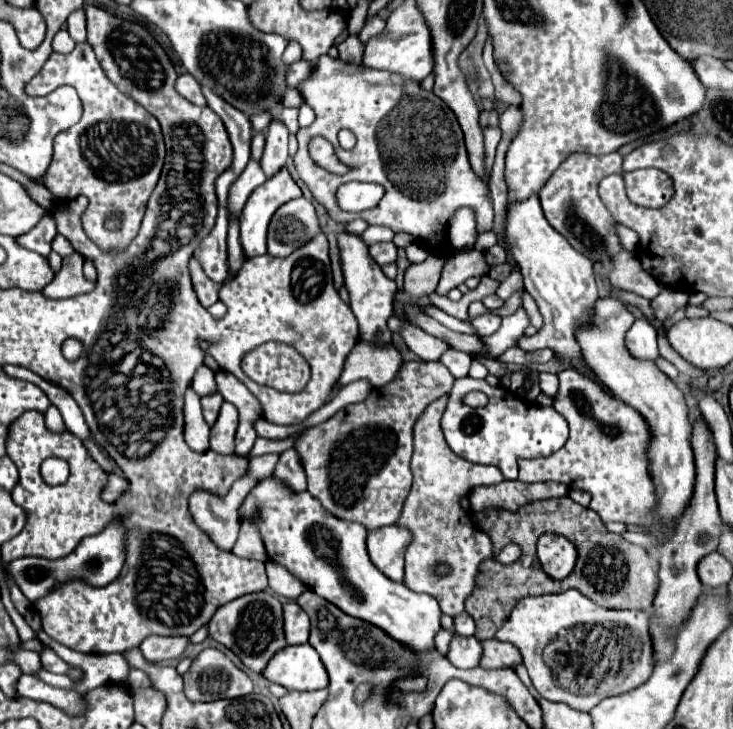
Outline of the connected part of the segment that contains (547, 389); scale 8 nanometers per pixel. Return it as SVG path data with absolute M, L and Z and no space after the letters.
M541 373L541 375L539 375L539 385L541 385L541 391L543 391L545 395L555 397L557 387L559 387L557 375L551 375L551 373Z

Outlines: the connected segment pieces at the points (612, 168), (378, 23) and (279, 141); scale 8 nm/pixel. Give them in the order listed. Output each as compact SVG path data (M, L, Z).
M575 153L569 155L557 171L551 175L551 179L545 183L543 191L539 193L541 207L545 213L545 219L549 225L561 233L571 247L575 247L579 253L583 253L593 263L599 261L603 265L611 263L611 259L623 251L621 239L617 237L617 221L611 217L603 201L599 199L597 187L603 177L621 171L623 157L619 153L609 155L587 155L587 153Z
M375 17L375 19L367 21L367 23L365 23L365 27L363 27L363 31L359 33L359 41L369 41L373 35L381 33L381 31L383 31L383 27L385 27L385 21L383 21L381 17Z
M273 119L265 131L265 151L261 157L261 167L265 175L271 175L271 169L275 167L285 165L289 158L288 137L287 127L279 119Z

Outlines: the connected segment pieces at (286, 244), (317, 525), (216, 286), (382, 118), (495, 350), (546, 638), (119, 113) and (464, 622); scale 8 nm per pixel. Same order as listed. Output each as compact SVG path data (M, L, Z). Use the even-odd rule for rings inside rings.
M303 197L291 199L275 211L269 223L267 253L273 257L291 255L291 251L303 247L319 233L321 227L311 201Z
M273 475L265 477L251 489L243 507L239 507L239 517L241 521L253 517L269 561L291 571L291 575L313 589L319 597L331 601L351 617L381 627L393 639L399 639L411 649L425 651L435 647L433 637L441 627L441 609L437 601L379 573L367 555L367 529L361 523L337 519L315 497L311 497L309 491L295 493Z
M195 259L189 261L189 271L191 271L191 279L193 279L195 293L199 297L199 303L203 307L211 307L219 299L217 295L219 295L219 289L221 289L223 283L215 283L215 281L207 279L207 275L203 273L201 265Z
M321 55L313 63L311 77L305 79L297 89L303 97L303 101L315 111L315 121L307 129L297 131L299 151L293 157L295 167L301 175L301 179L309 185L313 197L325 207L333 221L341 223L341 219L345 219L345 223L349 223L353 219L363 219L369 225L389 227L393 233L407 233L415 241L421 241L423 245L427 243L427 247L431 251L443 251L443 253L455 251L447 241L447 233L441 235L439 239L431 239L431 237L439 235L441 227L447 227L451 217L461 207L471 207L473 209L475 221L477 221L477 233L485 233L485 231L493 229L493 205L491 205L487 187L471 171L467 151L465 151L465 143L463 143L463 133L461 133L461 127L459 127L453 111L435 93L423 91L415 83L405 83L399 75L393 75L393 73L387 73L387 71L371 71L371 69L361 67L361 65L343 63L339 59L331 59L329 55ZM341 129L351 129L357 137L357 145L351 151L341 149L341 145L337 141L337 133ZM313 135L321 135L321 137L325 137L327 141L333 143L337 157L349 167L347 175L335 177L335 175L327 173L325 169L317 167L311 161L309 151L307 151L307 143ZM363 153L375 155L373 163L367 161L363 157ZM347 181L377 183L385 189L385 195L379 201L379 205L373 207L373 209L367 209L367 211L361 211L361 213L343 213L337 205L336 192L341 183L347 183Z
M519 307L515 313L503 317L503 325L495 335L489 335L483 339L485 343L485 351L487 357L499 357L501 353L505 353L509 347L517 347L519 339L525 335L525 329L531 325L527 311L523 311L523 307Z
M569 589L565 593L557 593L557 595L539 595L539 597L527 597L527 599L521 599L515 609L511 611L509 619L505 621L505 625L497 631L497 639L499 641L509 641L513 643L521 655L523 655L523 663L529 671L529 677L535 685L535 689L539 691L541 697L549 699L549 701L557 701L557 703L565 703L569 705L571 709L577 709L577 711L589 711L593 709L603 697L611 697L611 695L623 695L631 689L637 689L639 685L643 685L649 675L653 673L653 649L651 649L651 637L649 637L649 611L607 611L607 609L601 609L597 603L593 603L591 599L583 597L579 591L575 589ZM595 623L619 623L619 625L625 625L631 629L631 633L635 633L641 641L641 657L639 661L635 663L633 671L625 677L625 681L617 687L617 689L611 689L607 691L607 695L599 695L599 693L571 693L571 691L565 691L561 687L555 685L553 681L553 675L551 675L551 669L545 665L543 661L543 649L545 645L557 636L560 630L565 627L571 627L571 625L595 625ZM547 675L551 677L551 685L553 687L547 687L549 685L549 679Z
M89 43L77 45L67 55L53 53L43 69L27 83L25 91L27 95L47 95L47 89L59 85L75 87L83 103L83 119L55 137L55 153L47 175L43 175L43 185L59 203L85 195L91 203L91 211L81 215L85 233L101 251L119 255L137 237L147 199L159 181L165 159L159 123L147 111L143 115L143 107L107 79ZM115 211L123 213L123 227L117 233L109 233L103 227L103 219Z
M463 611L463 615L455 615L453 617L453 625L455 625L455 631L459 635L473 635L473 631L475 631L475 623L467 615L467 611Z

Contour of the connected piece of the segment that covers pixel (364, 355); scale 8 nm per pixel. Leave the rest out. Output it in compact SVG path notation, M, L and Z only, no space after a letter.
M359 341L345 361L339 385L349 385L357 379L369 379L373 387L383 387L395 379L395 373L399 373L401 365L401 353L393 343L379 347L379 343Z

